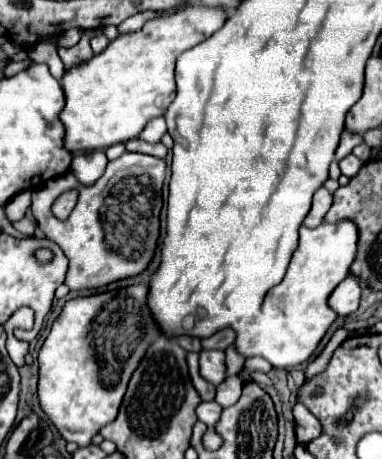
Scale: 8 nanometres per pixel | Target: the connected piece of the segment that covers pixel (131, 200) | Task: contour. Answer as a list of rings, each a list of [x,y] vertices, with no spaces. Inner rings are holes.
[[[126,152],[118,160],[112,160],[108,164],[106,172],[114,174],[106,184],[102,176],[96,184],[84,186],[74,178],[74,174],[68,172],[60,178],[50,180],[44,188],[32,194],[30,209],[38,228],[46,234],[46,238],[54,240],[70,260],[70,268],[64,280],[70,290],[100,288],[110,282],[136,276],[148,266],[156,250],[160,228],[158,216],[162,208],[164,170],[166,164],[160,158]],[[70,188],[76,188],[80,196],[68,220],[62,222],[52,214],[52,202],[56,200],[56,196]]]

